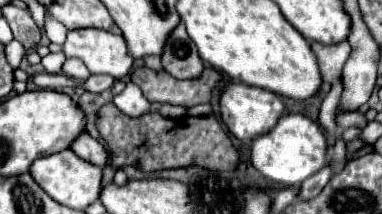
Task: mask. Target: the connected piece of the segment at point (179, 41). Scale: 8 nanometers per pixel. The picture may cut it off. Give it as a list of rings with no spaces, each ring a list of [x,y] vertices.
[[[179,24],[171,32],[171,36],[169,36],[167,44],[165,44],[165,52],[161,56],[161,62],[163,62],[163,68],[171,76],[181,78],[181,80],[199,78],[201,72],[203,72],[203,68],[205,68],[203,60],[197,54],[197,48],[189,40],[183,24]]]

